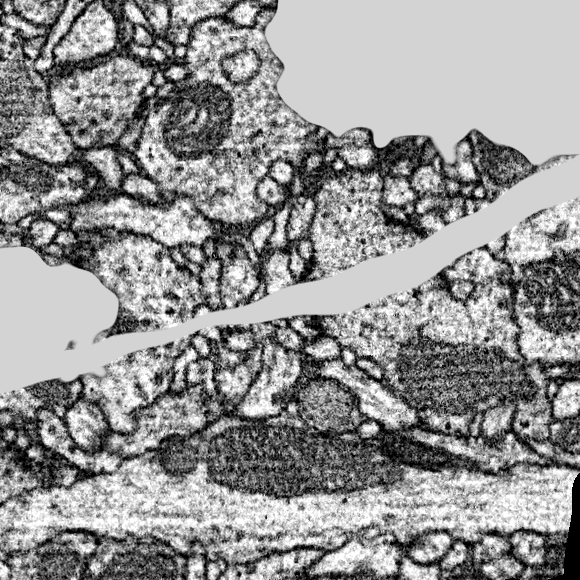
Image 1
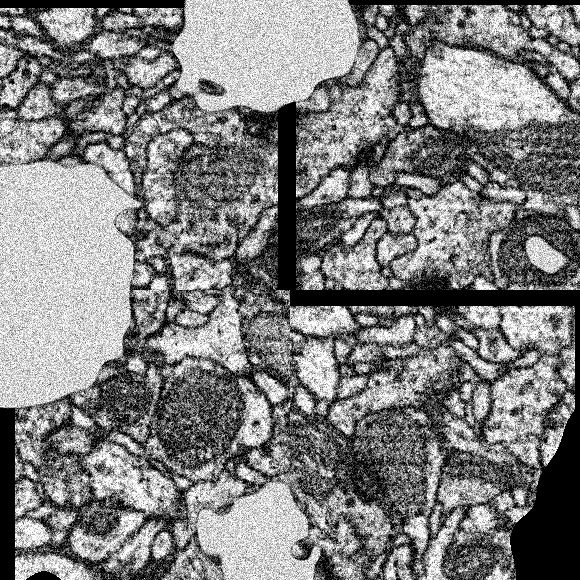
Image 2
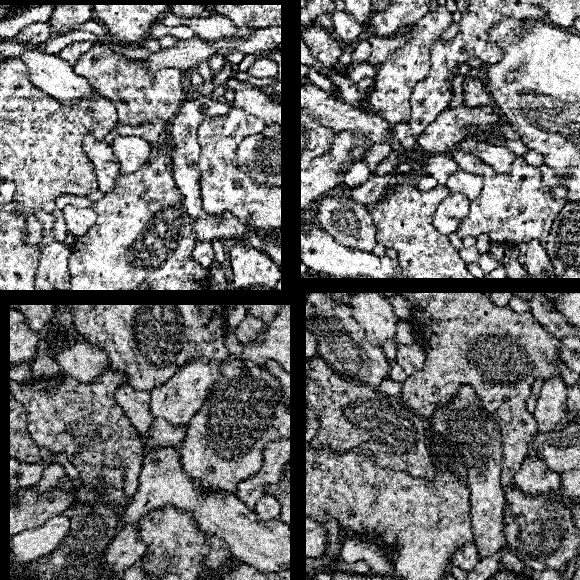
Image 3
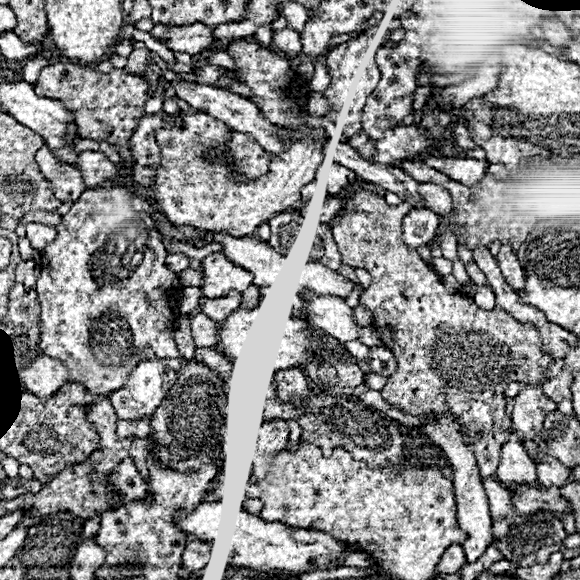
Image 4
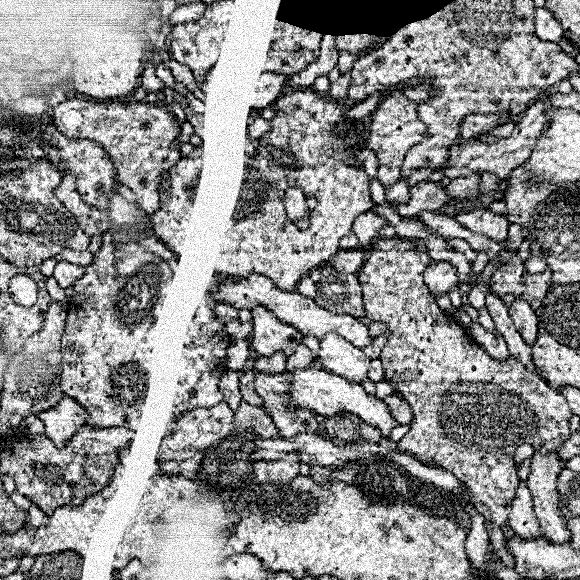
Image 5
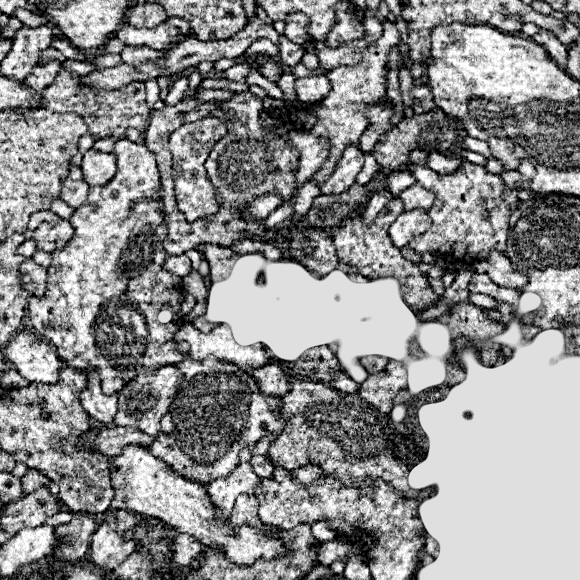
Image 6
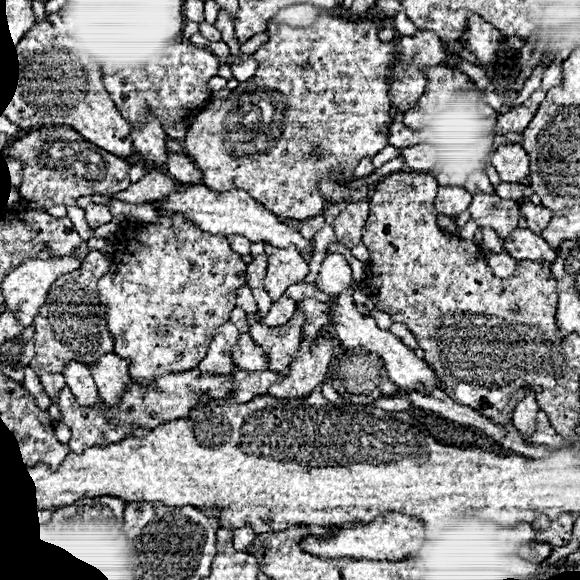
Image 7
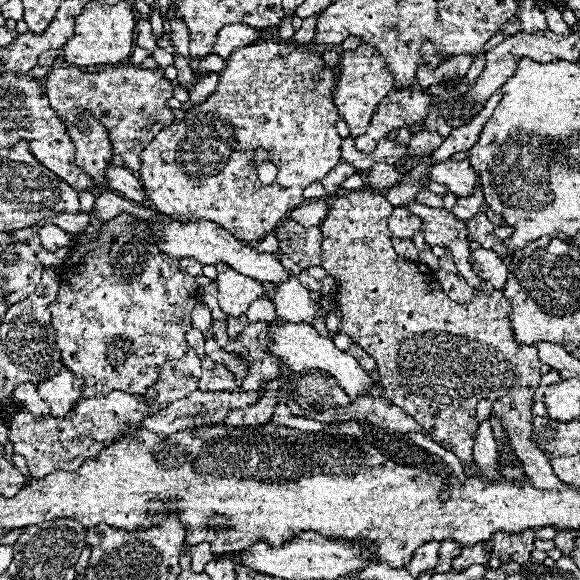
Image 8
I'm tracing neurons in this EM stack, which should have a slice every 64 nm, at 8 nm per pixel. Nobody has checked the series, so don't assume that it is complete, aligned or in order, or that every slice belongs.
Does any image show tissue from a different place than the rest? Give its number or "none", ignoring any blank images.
none

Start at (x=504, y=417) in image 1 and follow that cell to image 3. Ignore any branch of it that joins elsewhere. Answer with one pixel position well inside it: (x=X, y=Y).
(x=535, y=480)

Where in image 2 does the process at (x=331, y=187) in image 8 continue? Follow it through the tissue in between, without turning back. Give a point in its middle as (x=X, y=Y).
(x=236, y=165)

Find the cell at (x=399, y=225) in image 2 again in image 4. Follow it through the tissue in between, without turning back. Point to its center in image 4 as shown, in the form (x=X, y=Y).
(x=440, y=201)

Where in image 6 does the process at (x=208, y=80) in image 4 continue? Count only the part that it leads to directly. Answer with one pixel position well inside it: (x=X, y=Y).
(x=237, y=73)

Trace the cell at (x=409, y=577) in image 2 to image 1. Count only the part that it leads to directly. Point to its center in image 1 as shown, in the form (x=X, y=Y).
(x=428, y=549)

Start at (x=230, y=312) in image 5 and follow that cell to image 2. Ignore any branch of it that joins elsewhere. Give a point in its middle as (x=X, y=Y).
(x=140, y=274)

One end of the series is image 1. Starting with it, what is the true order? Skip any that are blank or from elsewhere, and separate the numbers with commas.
1, 7, 8, 5, 4, 3, 6, 2

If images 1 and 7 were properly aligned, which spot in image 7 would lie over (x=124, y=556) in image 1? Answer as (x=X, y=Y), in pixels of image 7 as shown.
(x=153, y=524)

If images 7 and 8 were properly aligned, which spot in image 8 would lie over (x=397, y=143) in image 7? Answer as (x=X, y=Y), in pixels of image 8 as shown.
(x=349, y=163)

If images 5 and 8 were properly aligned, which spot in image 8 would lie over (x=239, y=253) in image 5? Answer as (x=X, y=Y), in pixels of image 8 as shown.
(x=201, y=208)

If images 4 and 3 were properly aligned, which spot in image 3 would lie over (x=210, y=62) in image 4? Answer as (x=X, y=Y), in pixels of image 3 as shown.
(x=259, y=58)

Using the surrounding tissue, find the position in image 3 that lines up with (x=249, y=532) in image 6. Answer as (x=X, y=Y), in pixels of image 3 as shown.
(x=271, y=535)

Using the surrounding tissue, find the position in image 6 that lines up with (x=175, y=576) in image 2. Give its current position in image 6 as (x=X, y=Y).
(x=197, y=574)

